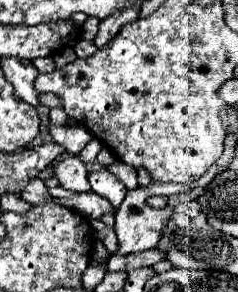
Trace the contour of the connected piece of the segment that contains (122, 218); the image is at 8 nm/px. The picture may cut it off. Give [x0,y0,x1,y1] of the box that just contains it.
[114,182,188,256]

